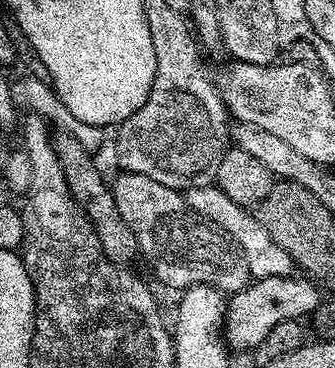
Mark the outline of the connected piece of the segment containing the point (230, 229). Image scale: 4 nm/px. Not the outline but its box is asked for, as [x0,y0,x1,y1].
[184,184,295,279]

